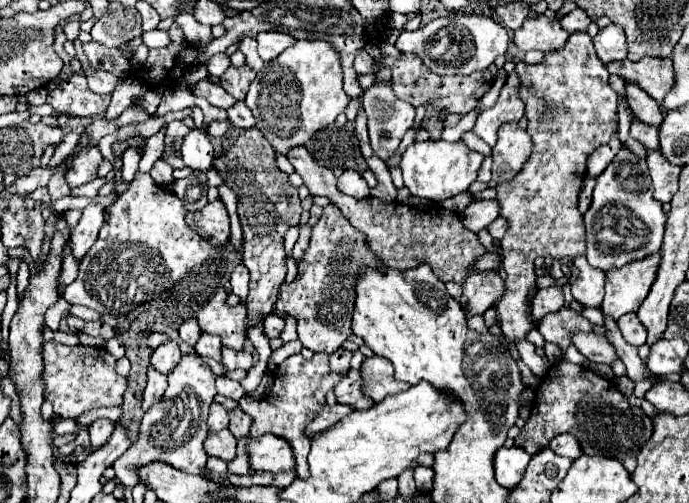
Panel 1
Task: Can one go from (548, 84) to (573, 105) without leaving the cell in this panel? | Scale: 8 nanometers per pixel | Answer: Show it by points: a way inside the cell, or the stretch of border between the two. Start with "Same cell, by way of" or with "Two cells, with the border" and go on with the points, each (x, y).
Same cell, by way of (566, 89)

